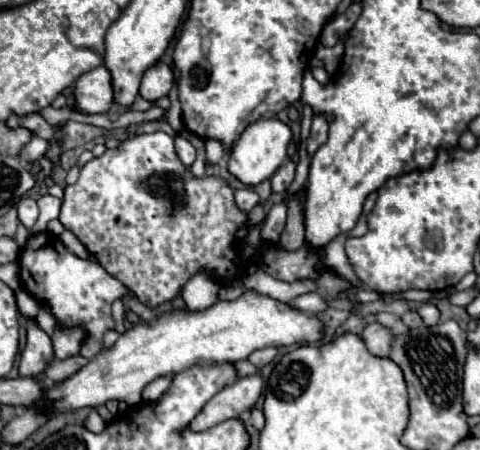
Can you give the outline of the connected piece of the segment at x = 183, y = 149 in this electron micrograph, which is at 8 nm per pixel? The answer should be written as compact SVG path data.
M176 136L176 138L174 138L174 146L176 146L176 154L178 154L178 158L182 160L182 164L184 164L186 168L190 168L192 162L196 160L196 148L194 148L186 138L182 138L182 136Z

